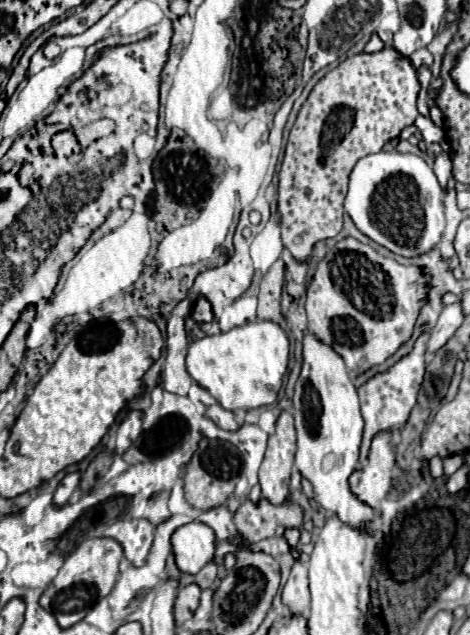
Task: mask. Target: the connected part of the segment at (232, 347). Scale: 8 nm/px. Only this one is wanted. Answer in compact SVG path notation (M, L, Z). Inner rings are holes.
M249 322L245 326L205 336L191 342L187 352L187 372L203 386L225 410L251 410L269 406L277 400L289 364L289 340L275 322Z

